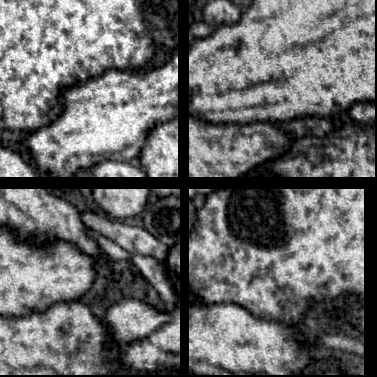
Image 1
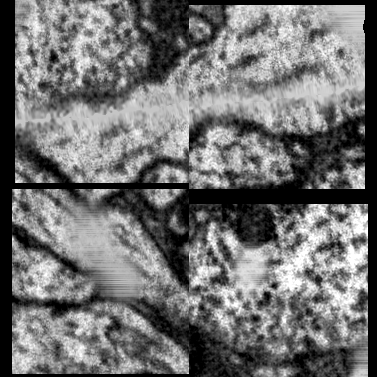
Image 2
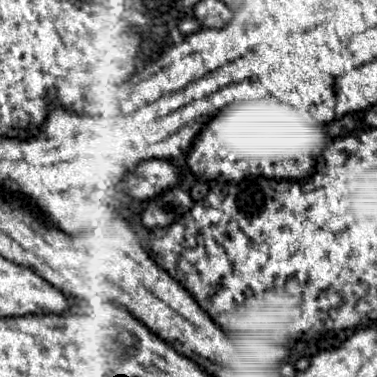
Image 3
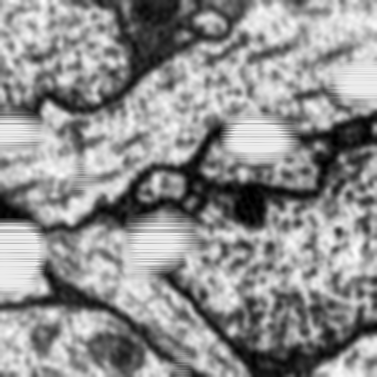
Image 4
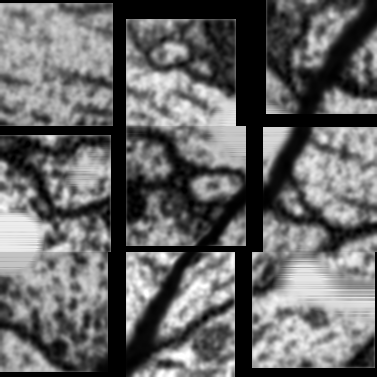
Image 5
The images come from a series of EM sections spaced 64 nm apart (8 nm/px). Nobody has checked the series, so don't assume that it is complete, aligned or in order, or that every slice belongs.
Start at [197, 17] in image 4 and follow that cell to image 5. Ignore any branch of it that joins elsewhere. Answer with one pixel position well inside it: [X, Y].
[171, 52]

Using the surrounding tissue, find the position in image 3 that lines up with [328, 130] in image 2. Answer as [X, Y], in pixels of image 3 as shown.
[332, 118]

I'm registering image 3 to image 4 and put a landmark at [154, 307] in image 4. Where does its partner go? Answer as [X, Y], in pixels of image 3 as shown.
[154, 297]

